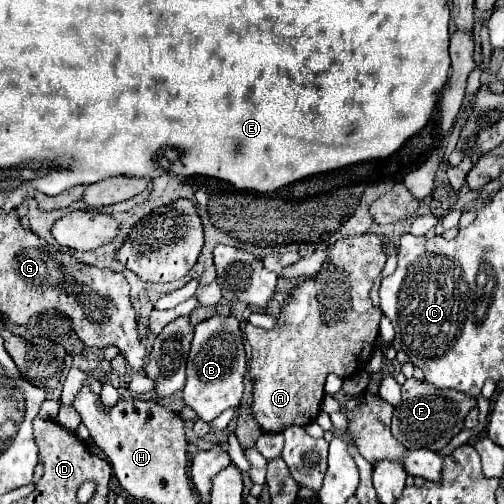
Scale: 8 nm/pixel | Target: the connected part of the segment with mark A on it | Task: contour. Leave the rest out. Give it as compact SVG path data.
M362 234L362 236L338 240L334 246L330 246L330 256L322 264L318 276L314 280L306 280L298 284L298 288L292 290L290 302L278 316L282 328L264 330L264 328L254 328L252 324L244 326L246 340L250 342L252 348L252 358L250 358L250 376L254 384L252 412L264 432L280 432L294 424L306 426L314 422L320 412L326 376L334 372L346 378L366 366L366 362L372 356L376 336L378 336L378 324L382 318L382 312L370 300L370 288L376 276L382 272L384 264L386 264L386 254L376 234Z

